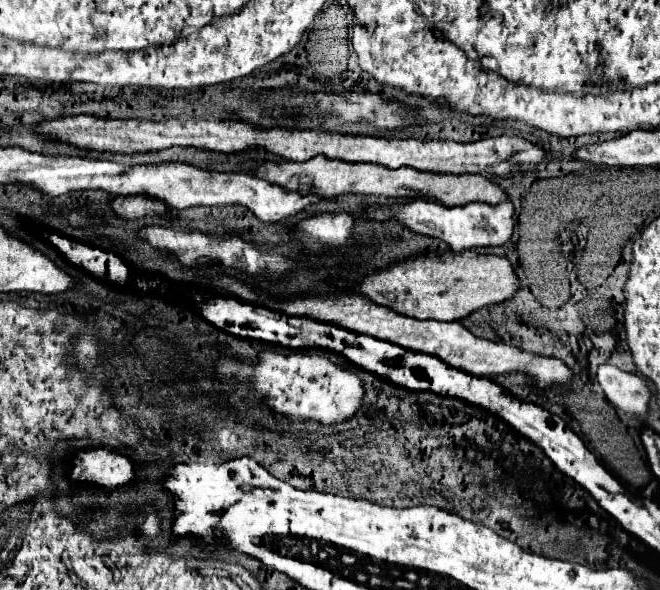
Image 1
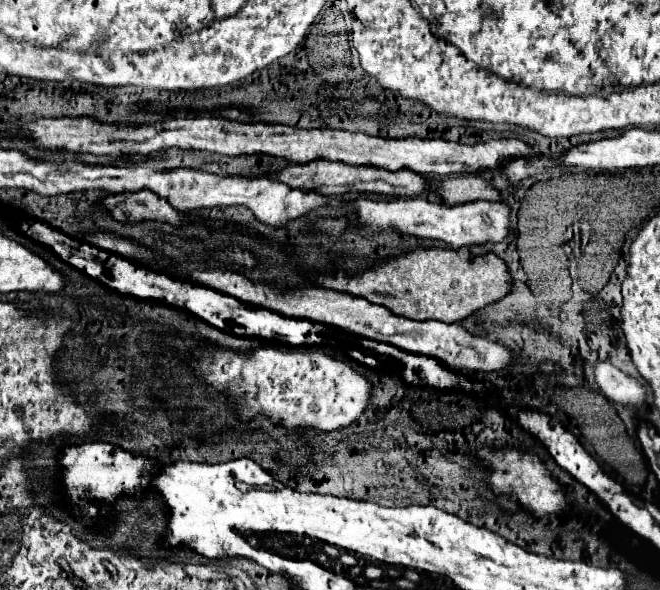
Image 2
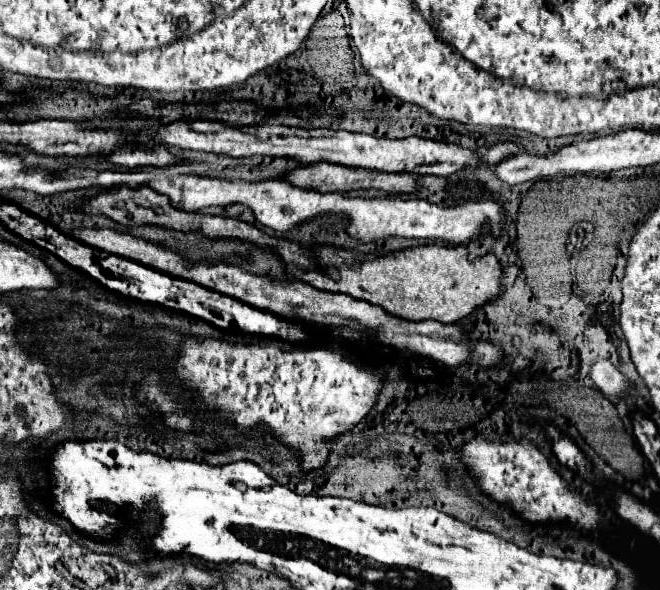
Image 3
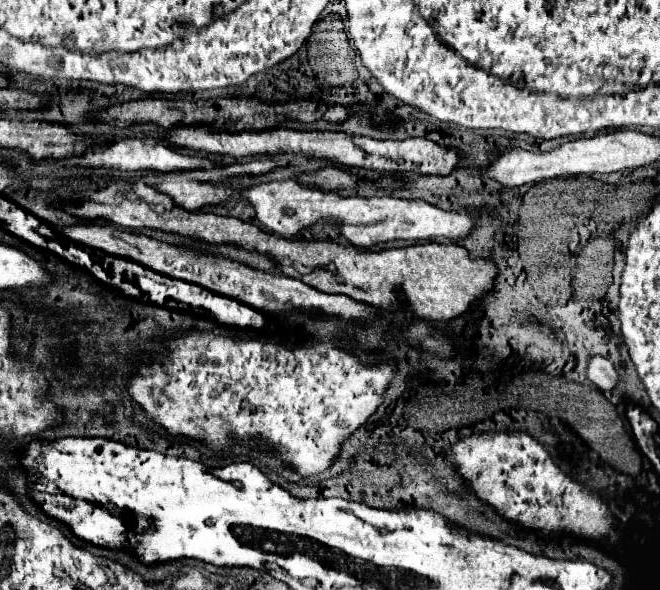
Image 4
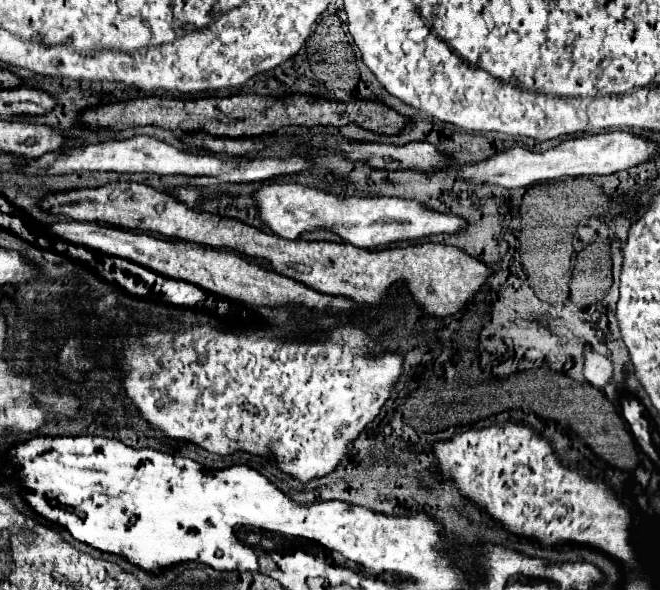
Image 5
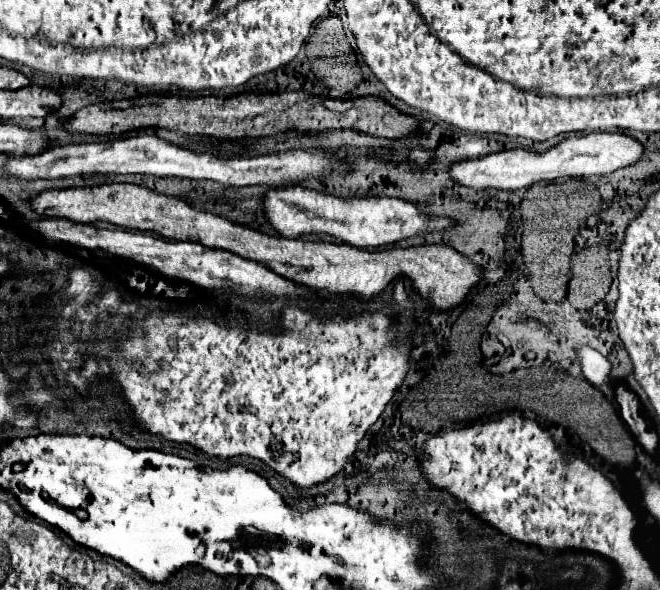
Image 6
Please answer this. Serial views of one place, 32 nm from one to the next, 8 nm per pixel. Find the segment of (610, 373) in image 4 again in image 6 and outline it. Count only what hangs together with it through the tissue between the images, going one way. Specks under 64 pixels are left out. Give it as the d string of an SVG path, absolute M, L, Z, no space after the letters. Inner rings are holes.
M576 346L576 356L580 360L582 374L588 382L592 382L594 386L600 386L602 382L608 380L612 366L600 352L596 352L590 346Z

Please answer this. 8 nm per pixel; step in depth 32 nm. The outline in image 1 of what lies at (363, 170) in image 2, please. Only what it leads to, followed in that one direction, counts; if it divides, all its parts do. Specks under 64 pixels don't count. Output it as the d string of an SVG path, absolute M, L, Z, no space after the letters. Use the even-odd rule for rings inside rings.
M314 156L308 162L262 162L252 170L254 176L272 180L272 184L280 184L288 190L304 192L304 194L318 194L324 198L342 196L342 194L376 194L376 196L390 196L390 198L436 198L446 206L464 206L470 202L486 202L498 204L506 200L506 194L500 186L488 180L482 174L430 174L430 172L416 172L412 168L398 168L388 170L378 164L348 164L340 160L328 160L326 156Z

